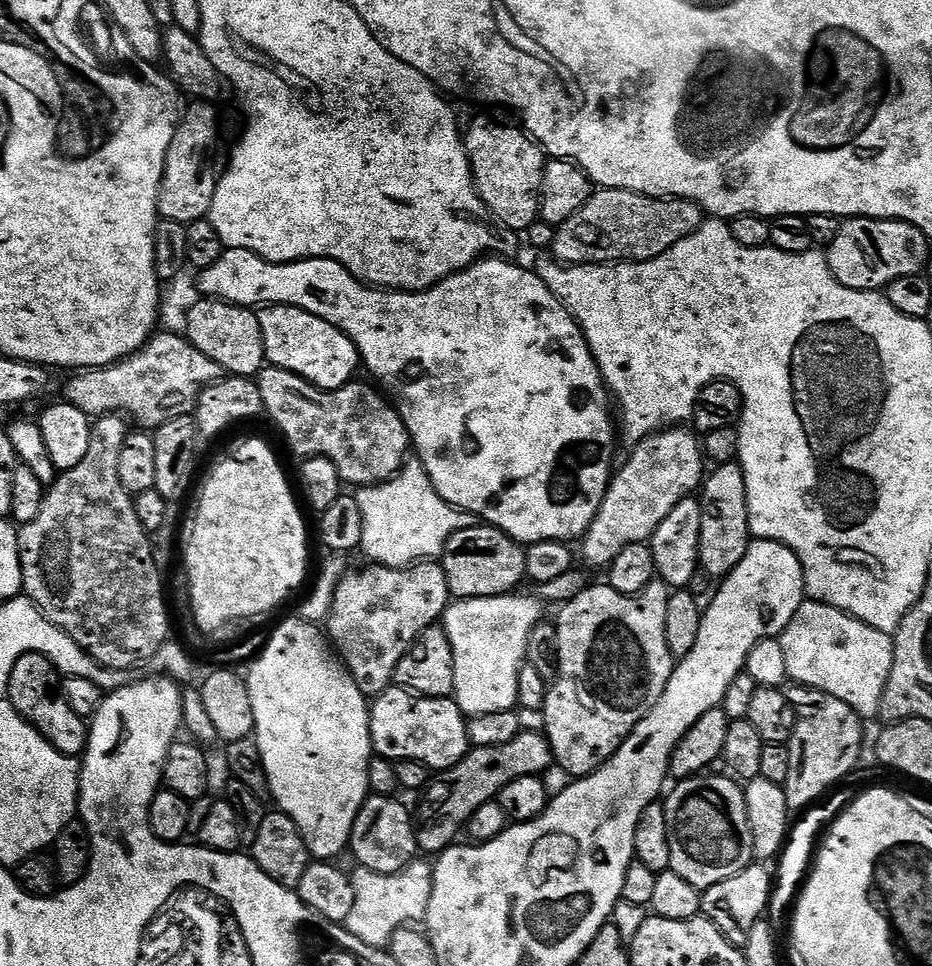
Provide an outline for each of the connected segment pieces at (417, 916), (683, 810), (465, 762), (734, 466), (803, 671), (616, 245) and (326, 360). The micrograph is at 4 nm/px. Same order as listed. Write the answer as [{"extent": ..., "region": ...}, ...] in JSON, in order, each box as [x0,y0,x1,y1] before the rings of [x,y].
[{"extent":[346,858,430,949],"region":[[[417,858],[403,868],[401,872],[394,874],[378,874],[374,870],[366,870],[357,867],[351,873],[352,885],[354,886],[354,906],[350,910],[350,918],[346,921],[346,927],[354,938],[362,938],[366,946],[387,949],[389,940],[394,933],[405,926],[415,925],[423,921],[428,909],[428,890],[430,887],[430,864],[424,858]]]},{"extent":[663,774,754,890],"region":[[[701,774],[679,781],[668,800],[663,801],[666,838],[670,842],[670,870],[678,874],[678,878],[686,878],[690,886],[701,890],[718,886],[718,882],[726,882],[726,878],[734,878],[734,874],[741,872],[754,860],[743,787],[731,775],[712,775]]]},{"extent":[414,730,553,854],"region":[[[522,730],[517,736],[510,738],[506,746],[472,748],[455,766],[443,769],[437,775],[440,777],[437,780],[435,777],[423,789],[419,797],[420,809],[415,809],[414,812],[417,849],[421,853],[439,854],[453,847],[458,840],[456,835],[465,831],[468,819],[482,806],[493,803],[502,786],[510,786],[514,778],[543,776],[544,771],[551,768],[553,763],[552,751],[540,730]]]},{"extent":[699,463,750,578],"region":[[[739,463],[722,464],[713,467],[705,475],[699,489],[700,501],[700,555],[699,571],[708,576],[723,578],[729,576],[746,554],[750,543],[748,531],[748,507],[746,506],[746,486]]]},{"extent":[778,599,893,718],"region":[[[805,599],[778,639],[786,662],[789,681],[806,688],[816,688],[820,692],[825,692],[846,702],[846,706],[850,706],[862,718],[872,715],[875,717],[879,713],[880,699],[892,669],[893,637],[889,633],[874,630],[870,626],[866,626],[866,622],[862,622],[834,606]]]},{"extent":[550,188,705,265],"region":[[[600,188],[593,191],[578,214],[558,225],[550,252],[566,265],[652,260],[670,250],[674,242],[694,234],[705,219],[704,209],[689,200],[640,196],[621,188]]]},{"extent":[256,304,361,392],"region":[[[285,304],[264,306],[256,312],[262,330],[264,358],[271,367],[298,374],[315,388],[333,392],[345,388],[353,379],[356,367],[361,367],[360,352],[341,328],[318,318],[301,308]]]}]

